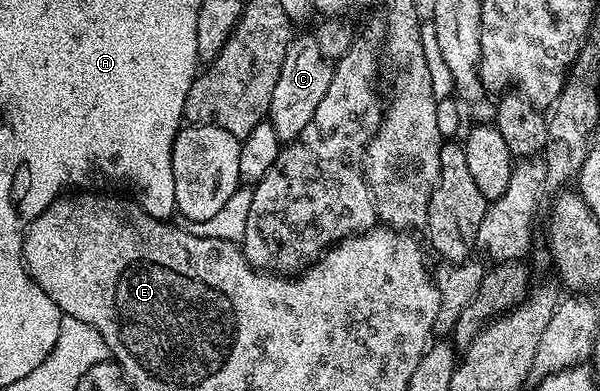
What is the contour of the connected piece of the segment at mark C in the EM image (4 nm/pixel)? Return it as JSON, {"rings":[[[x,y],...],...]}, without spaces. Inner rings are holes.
{"rings":[[[307,32],[300,38],[299,35],[292,37],[285,52],[285,64],[281,64],[281,76],[277,76],[277,84],[273,88],[273,100],[269,111],[269,120],[280,143],[293,141],[301,132],[301,128],[309,124],[313,112],[317,112],[317,104],[321,104],[325,92],[329,89],[332,69],[332,63],[321,52],[314,33]]]}

